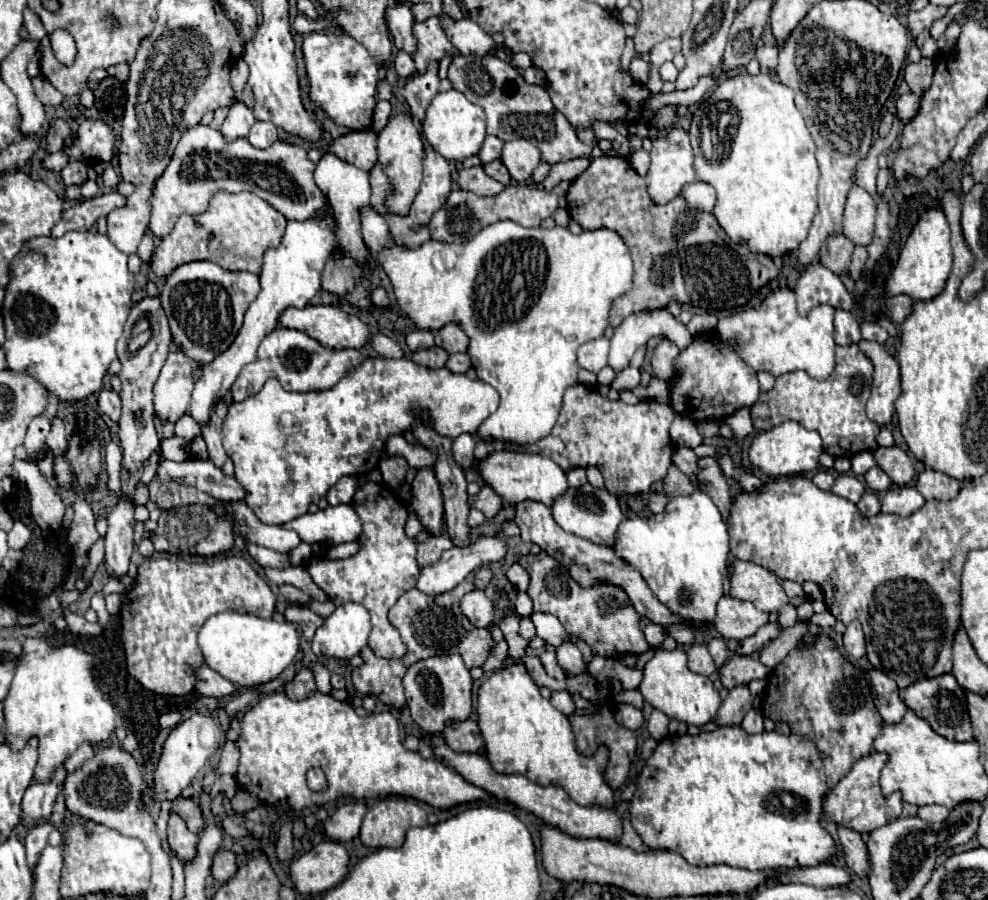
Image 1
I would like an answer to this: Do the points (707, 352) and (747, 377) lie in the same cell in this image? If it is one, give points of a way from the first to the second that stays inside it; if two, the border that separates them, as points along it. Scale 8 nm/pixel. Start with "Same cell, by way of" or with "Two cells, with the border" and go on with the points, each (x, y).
Same cell, by way of (741, 373)

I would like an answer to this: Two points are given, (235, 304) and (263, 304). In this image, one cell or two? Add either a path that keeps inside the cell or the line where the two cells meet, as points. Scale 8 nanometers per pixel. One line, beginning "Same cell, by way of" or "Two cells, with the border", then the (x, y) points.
Two cells, with the border (232, 344), (242, 328), (244, 315), (250, 303), (256, 299), (261, 291), (259, 274)

